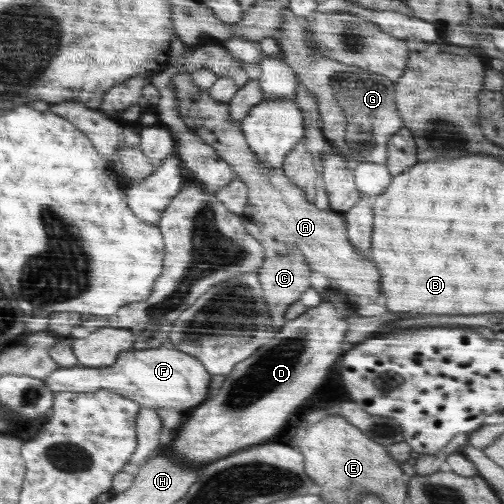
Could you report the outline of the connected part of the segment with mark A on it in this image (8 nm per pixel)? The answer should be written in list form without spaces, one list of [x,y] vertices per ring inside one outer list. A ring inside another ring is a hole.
[[[178,74],[173,78],[172,90],[178,98],[176,106],[188,131],[217,150],[233,167],[233,172],[249,187],[249,204],[240,215],[250,236],[254,236],[265,247],[266,257],[300,250],[314,277],[324,275],[328,278],[328,288],[356,297],[370,296],[370,300],[380,298],[378,270],[372,262],[354,254],[343,214],[317,208],[308,200],[301,187],[286,178],[281,168],[264,168],[264,164],[260,164],[256,160],[256,154],[250,150],[249,143],[242,135],[241,126],[232,124],[228,103],[210,98],[209,89],[200,90],[198,86],[194,86],[188,74]]]

